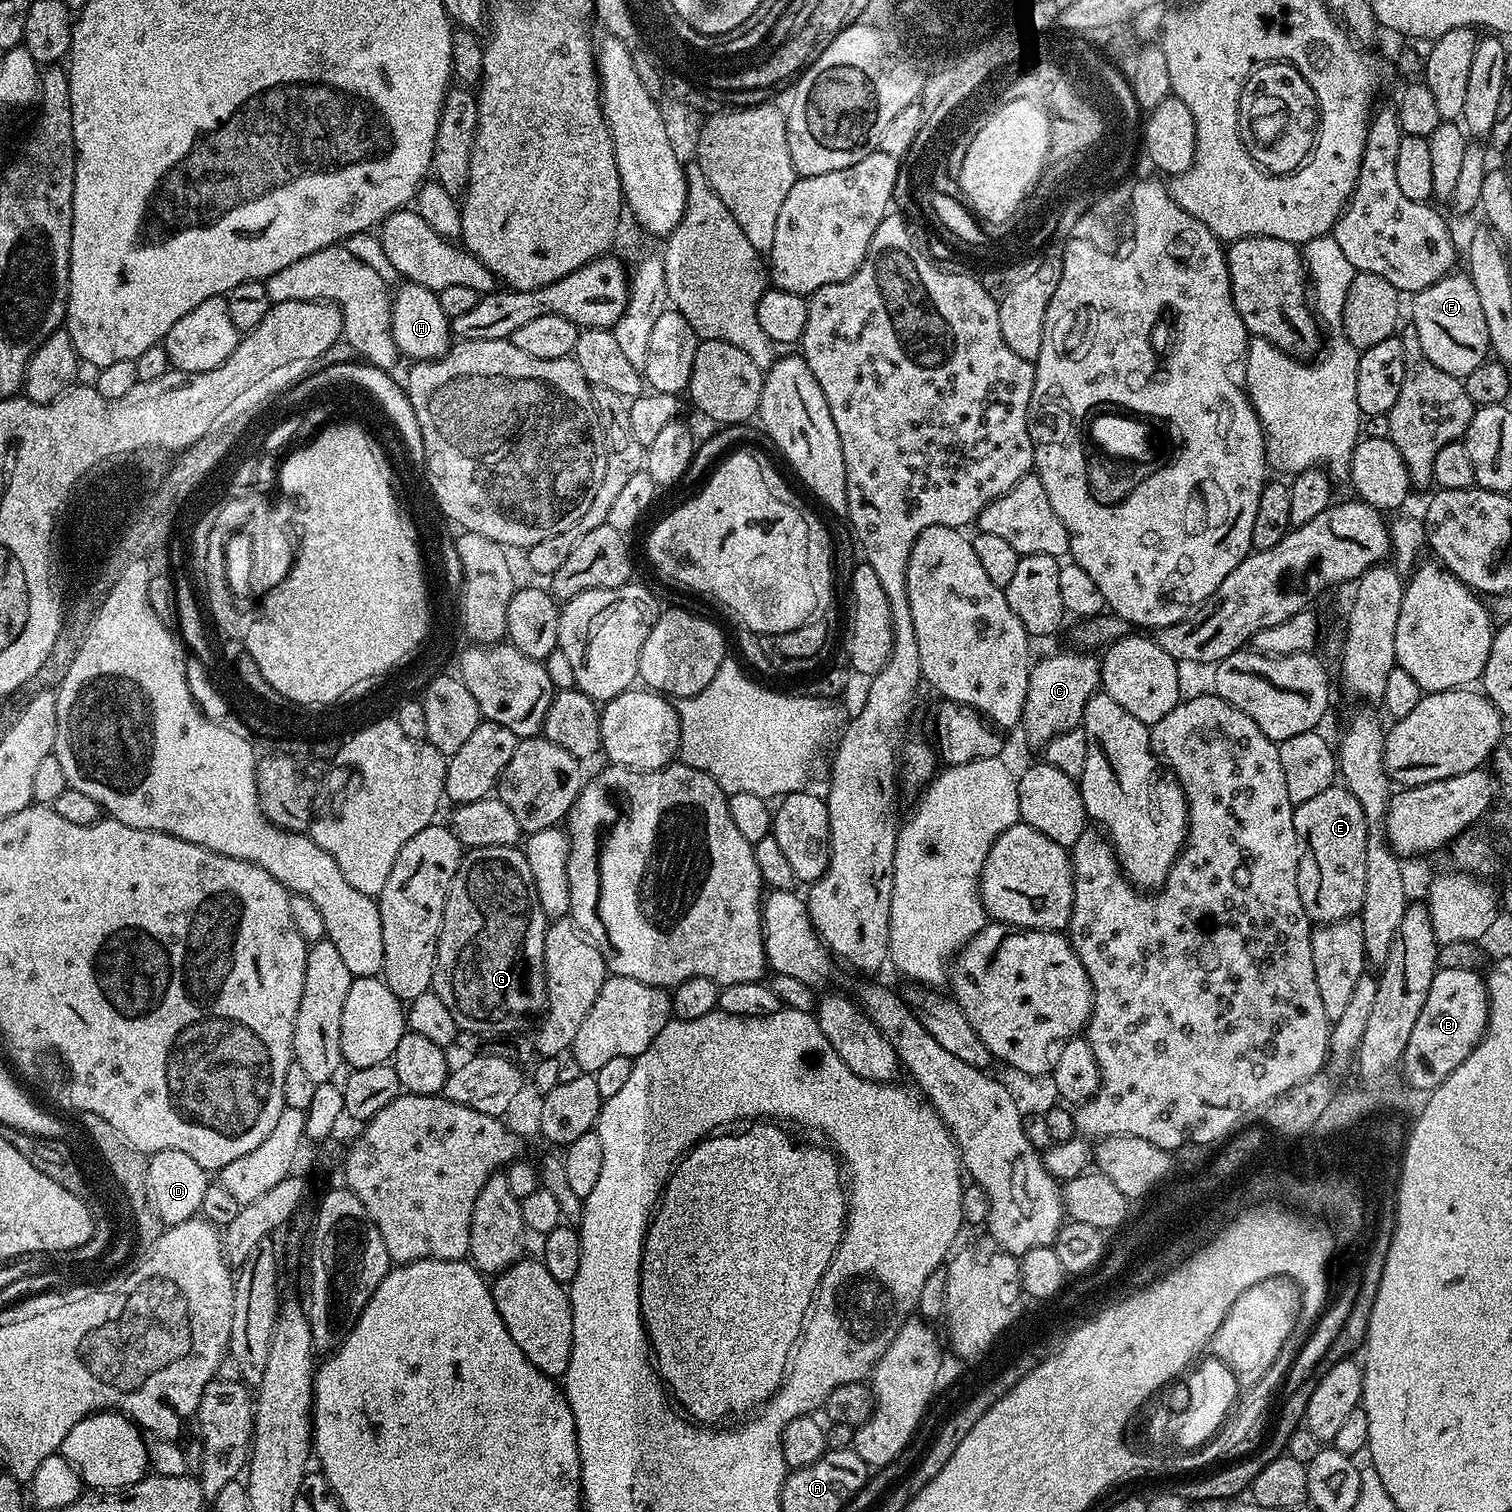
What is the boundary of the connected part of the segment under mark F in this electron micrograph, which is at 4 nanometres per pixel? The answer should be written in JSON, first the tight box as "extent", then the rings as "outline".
{"extent":[1411,270,1489,378],"outline":[[[1456,270],[1443,276],[1434,282],[1434,286],[1426,286],[1426,290],[1415,293],[1411,300],[1411,327],[1418,330],[1418,342],[1422,342],[1426,358],[1430,358],[1438,370],[1463,378],[1470,374],[1470,370],[1478,370],[1483,360],[1489,359],[1486,317],[1482,314],[1478,293],[1474,291],[1474,282],[1470,282],[1467,271]]]}

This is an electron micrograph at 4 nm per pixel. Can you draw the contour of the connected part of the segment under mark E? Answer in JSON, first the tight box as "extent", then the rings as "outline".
{"extent":[1292,786,1369,925],"outline":[[[1343,786],[1327,788],[1322,790],[1322,794],[1310,798],[1310,802],[1295,805],[1292,821],[1300,843],[1298,898],[1302,898],[1308,919],[1322,925],[1348,920],[1357,915],[1362,906],[1362,898],[1366,898],[1366,842],[1369,826],[1358,798],[1354,798],[1352,791]]]}

